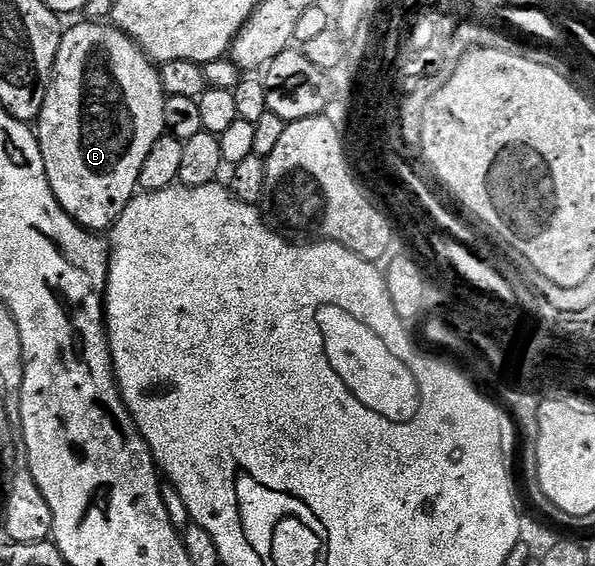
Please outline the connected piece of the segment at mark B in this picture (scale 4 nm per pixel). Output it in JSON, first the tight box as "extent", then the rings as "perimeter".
{"extent":[35,22,166,234],"perimeter":[[[109,22],[84,23],[77,24],[74,28],[66,27],[62,31],[59,54],[55,54],[55,66],[49,79],[49,88],[45,92],[43,110],[35,121],[35,135],[43,154],[47,182],[51,186],[59,206],[63,206],[63,210],[76,224],[80,224],[82,228],[94,234],[101,234],[104,233],[104,228],[105,231],[112,229],[113,224],[123,214],[125,207],[133,201],[139,188],[139,170],[143,170],[143,161],[146,160],[147,153],[151,151],[151,146],[155,146],[155,142],[159,142],[159,138],[166,135],[165,123],[163,122],[163,106],[166,95],[159,82],[158,65],[141,51],[141,47],[126,32],[114,28]]]}

